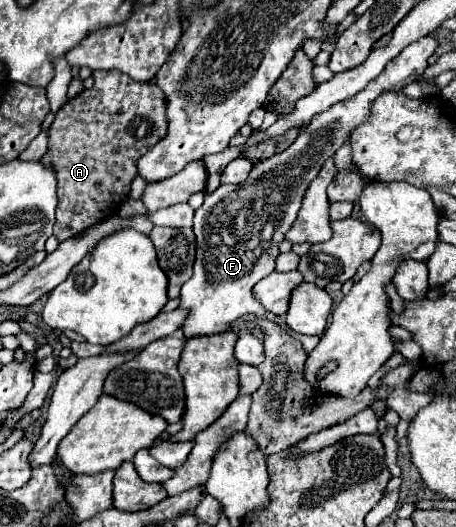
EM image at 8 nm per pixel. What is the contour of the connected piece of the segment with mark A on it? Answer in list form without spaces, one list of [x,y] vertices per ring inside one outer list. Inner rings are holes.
[[[95,70],[95,84],[67,100],[49,128],[49,150],[41,158],[57,172],[57,240],[73,238],[117,212],[137,176],[137,160],[167,134],[163,90],[153,82],[135,82],[119,70]]]

